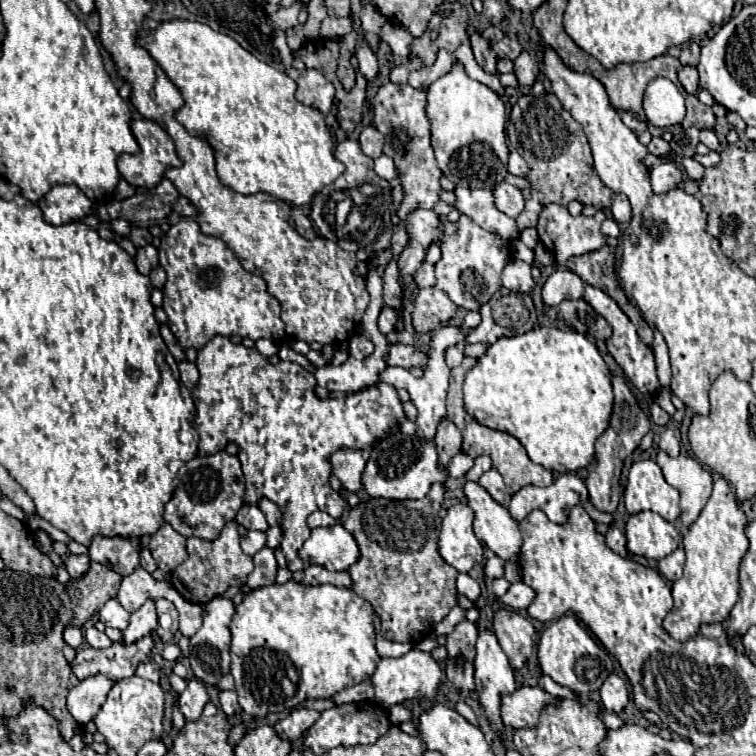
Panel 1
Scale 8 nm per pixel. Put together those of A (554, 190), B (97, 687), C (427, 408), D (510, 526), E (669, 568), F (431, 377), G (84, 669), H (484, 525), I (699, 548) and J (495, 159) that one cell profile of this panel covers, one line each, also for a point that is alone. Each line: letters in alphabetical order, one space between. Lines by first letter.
A
B
C F
D H
E
G
I
J

